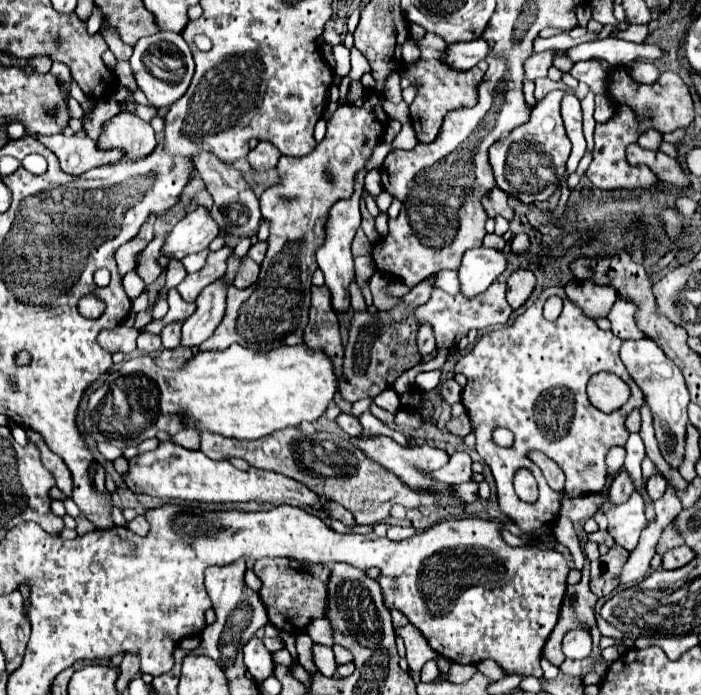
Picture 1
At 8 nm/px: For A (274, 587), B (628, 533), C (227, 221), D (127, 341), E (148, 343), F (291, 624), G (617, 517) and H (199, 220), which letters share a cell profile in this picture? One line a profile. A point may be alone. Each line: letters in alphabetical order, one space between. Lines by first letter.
A F
B G
C
D
E
H

